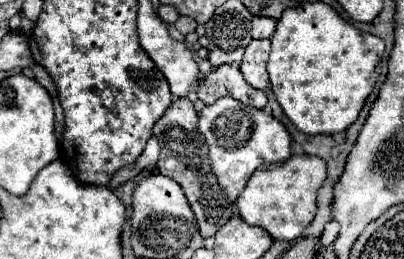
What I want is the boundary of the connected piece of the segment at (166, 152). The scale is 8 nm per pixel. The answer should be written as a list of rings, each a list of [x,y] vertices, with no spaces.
[[[188,98],[172,100],[172,104],[168,106],[168,112],[164,112],[164,116],[158,120],[158,124],[154,126],[152,132],[154,132],[156,140],[162,140],[162,150],[160,150],[160,158],[158,158],[160,174],[170,176],[172,180],[176,180],[182,186],[182,190],[188,198],[188,204],[198,220],[200,234],[204,238],[208,238],[208,236],[214,236],[224,222],[228,222],[232,216],[236,216],[236,206],[232,202],[228,202],[228,198],[220,190],[216,178],[208,172],[208,166],[210,166],[208,146],[206,146],[204,138],[198,134],[196,120],[198,120],[198,114],[192,108],[192,102]]]

